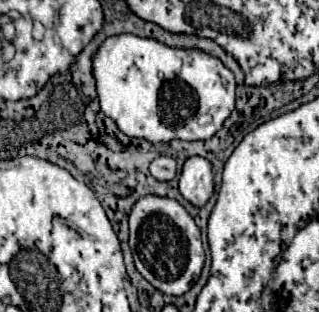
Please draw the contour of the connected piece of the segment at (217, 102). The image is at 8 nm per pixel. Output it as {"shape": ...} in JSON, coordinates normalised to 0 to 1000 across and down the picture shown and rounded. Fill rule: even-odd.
{"shape":[[[408,106],[332,119],[332,131],[307,151],[288,183],[288,240],[301,247],[301,298],[313,324],[313,349],[370,401],[370,413],[401,439],[439,439],[470,458],[495,452],[621,452],[658,446],[715,369],[734,349],[734,234],[683,189],[627,157],[552,157],[527,151],[489,125],[433,119]],[[627,369],[665,369],[665,388],[646,401],[621,394]]]}

